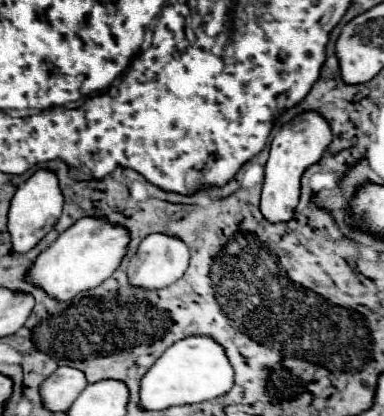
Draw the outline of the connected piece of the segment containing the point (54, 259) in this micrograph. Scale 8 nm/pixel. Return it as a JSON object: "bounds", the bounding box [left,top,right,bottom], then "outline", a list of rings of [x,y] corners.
{"bounds":[23,218,129,302],"outline":[[[81,218],[69,230],[59,234],[59,238],[35,258],[33,266],[25,272],[23,278],[25,282],[41,288],[49,298],[67,302],[107,280],[125,256],[127,244],[129,230],[123,226],[113,226],[111,222],[99,218]]]}

